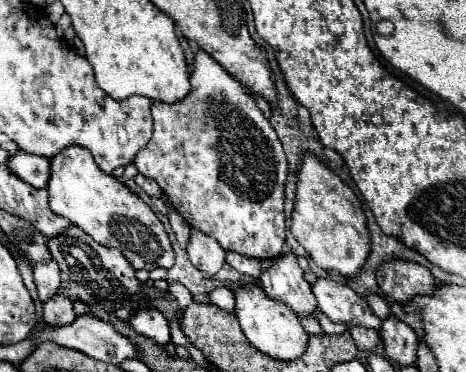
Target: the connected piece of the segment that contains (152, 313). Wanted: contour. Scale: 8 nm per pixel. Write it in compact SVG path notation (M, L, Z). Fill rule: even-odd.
M155 307L139 309L139 313L135 313L135 317L131 317L129 323L137 333L157 341L159 345L167 345L171 339L169 321Z

